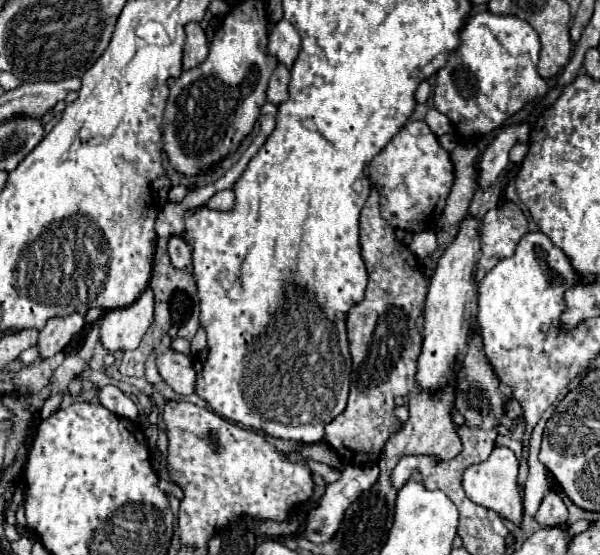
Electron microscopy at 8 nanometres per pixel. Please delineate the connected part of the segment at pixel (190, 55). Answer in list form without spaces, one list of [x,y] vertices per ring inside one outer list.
[[[188,23],[184,45],[184,71],[200,65],[208,57],[208,41],[198,23]]]

